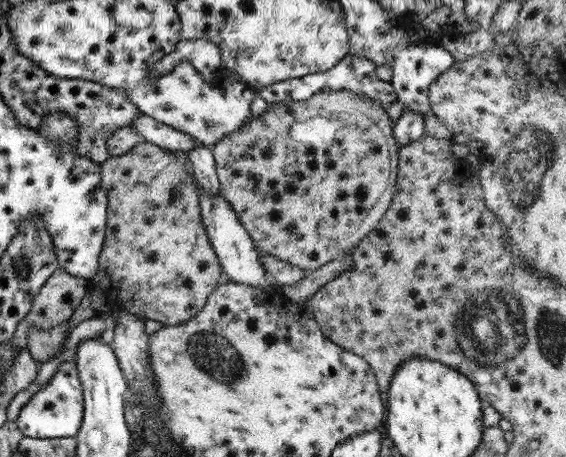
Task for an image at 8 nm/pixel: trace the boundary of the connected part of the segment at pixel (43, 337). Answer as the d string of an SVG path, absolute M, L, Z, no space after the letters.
M67 322L58 323L58 326L50 329L30 327L26 346L30 356L39 364L54 358L62 350L68 330L70 331Z

